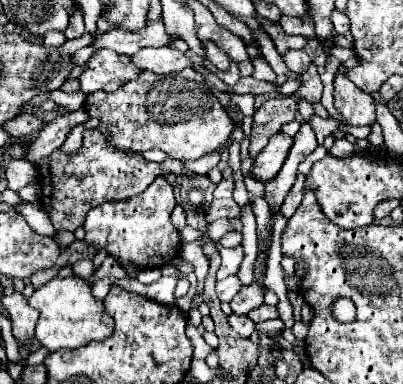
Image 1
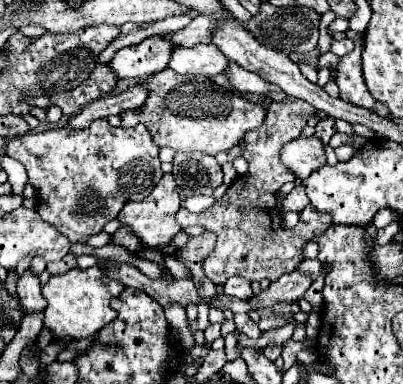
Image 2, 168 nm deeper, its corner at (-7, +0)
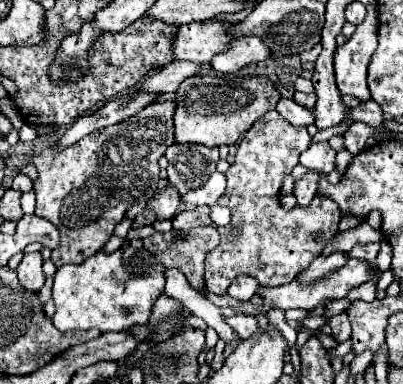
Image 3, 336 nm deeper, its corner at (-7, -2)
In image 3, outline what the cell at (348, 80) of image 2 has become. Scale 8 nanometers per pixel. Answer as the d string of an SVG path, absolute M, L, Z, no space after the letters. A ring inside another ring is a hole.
M371 3L367 5L365 21L359 23L347 43L335 51L337 87L343 95L353 95L359 101L371 99L367 87L367 65L377 47L377 27L377 7Z

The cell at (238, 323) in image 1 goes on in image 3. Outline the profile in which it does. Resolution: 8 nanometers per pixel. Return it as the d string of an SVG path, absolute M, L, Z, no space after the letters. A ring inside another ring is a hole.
M233 315L225 319L241 339L251 339L257 333L257 319L253 315Z

